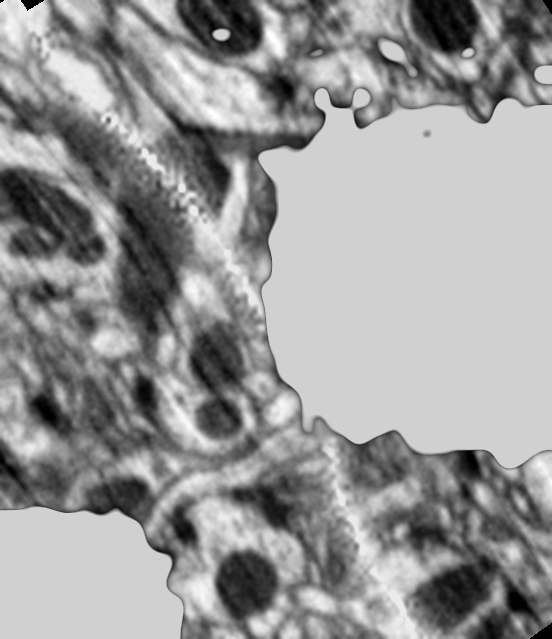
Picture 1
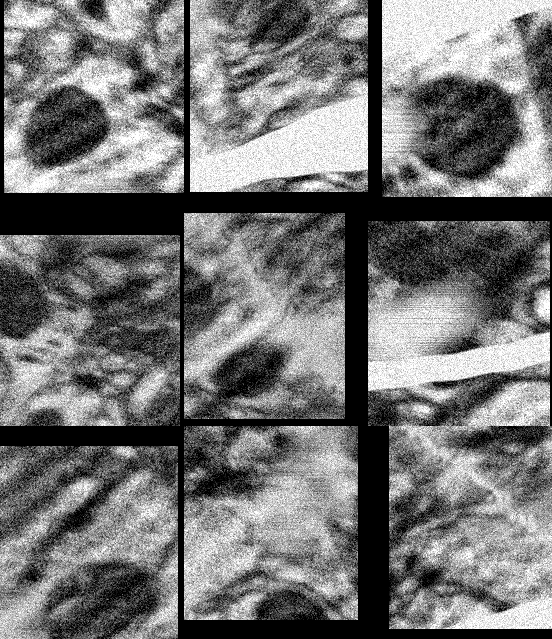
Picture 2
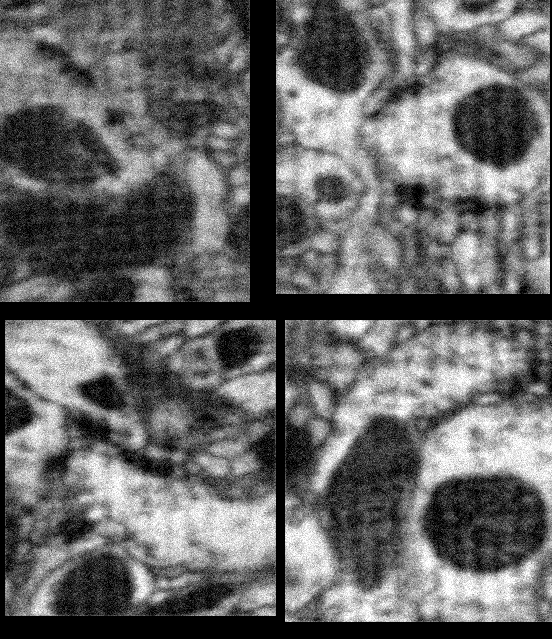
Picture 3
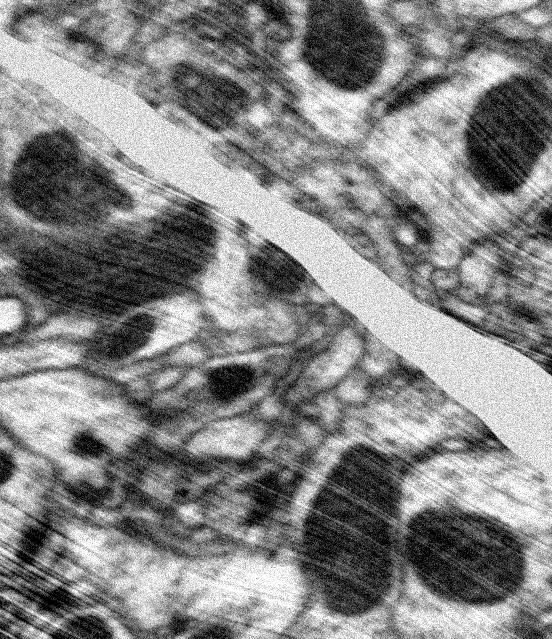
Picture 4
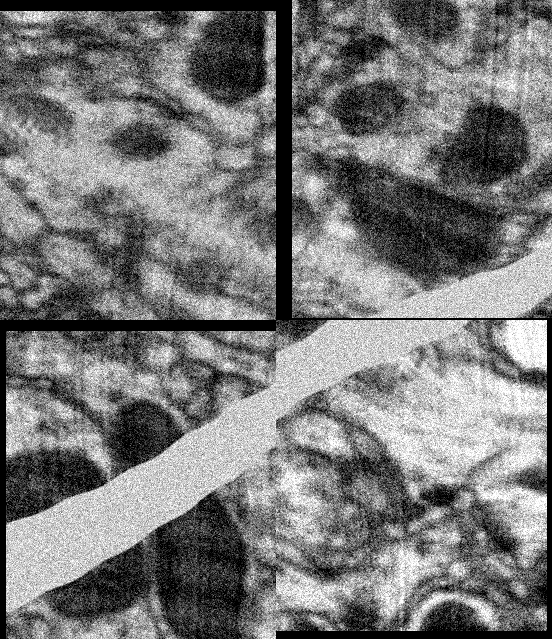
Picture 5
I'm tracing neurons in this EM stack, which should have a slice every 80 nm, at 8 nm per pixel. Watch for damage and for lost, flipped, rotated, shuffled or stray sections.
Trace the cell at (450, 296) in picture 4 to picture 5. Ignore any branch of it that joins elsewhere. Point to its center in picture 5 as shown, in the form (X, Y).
(42, 292)

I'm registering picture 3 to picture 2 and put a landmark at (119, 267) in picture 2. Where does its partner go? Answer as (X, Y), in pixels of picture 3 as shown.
(212, 26)

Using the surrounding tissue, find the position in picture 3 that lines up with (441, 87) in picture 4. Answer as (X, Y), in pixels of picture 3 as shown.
(421, 91)

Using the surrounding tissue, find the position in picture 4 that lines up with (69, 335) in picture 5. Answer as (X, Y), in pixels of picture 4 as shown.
(424, 396)

